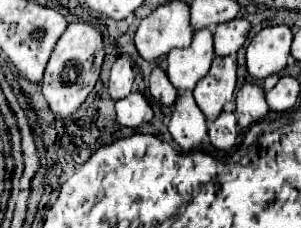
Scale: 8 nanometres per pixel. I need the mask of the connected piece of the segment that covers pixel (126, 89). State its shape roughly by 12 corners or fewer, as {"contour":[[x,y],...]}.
{"contour":[[120,56],[110,74],[108,92],[114,100],[134,88],[128,56]]}

